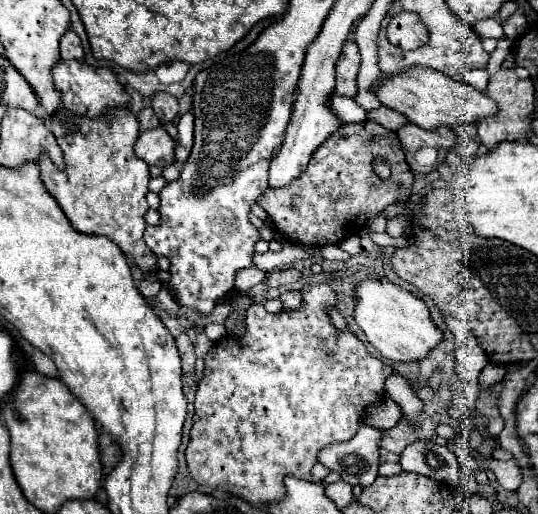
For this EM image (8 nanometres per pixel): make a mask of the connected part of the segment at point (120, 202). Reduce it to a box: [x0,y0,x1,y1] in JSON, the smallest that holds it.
[37,106,157,270]

